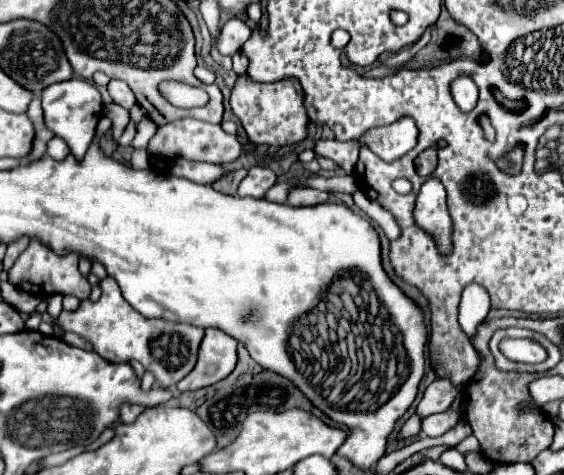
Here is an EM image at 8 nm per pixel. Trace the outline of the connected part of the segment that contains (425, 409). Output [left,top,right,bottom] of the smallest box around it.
[417,379,457,419]

